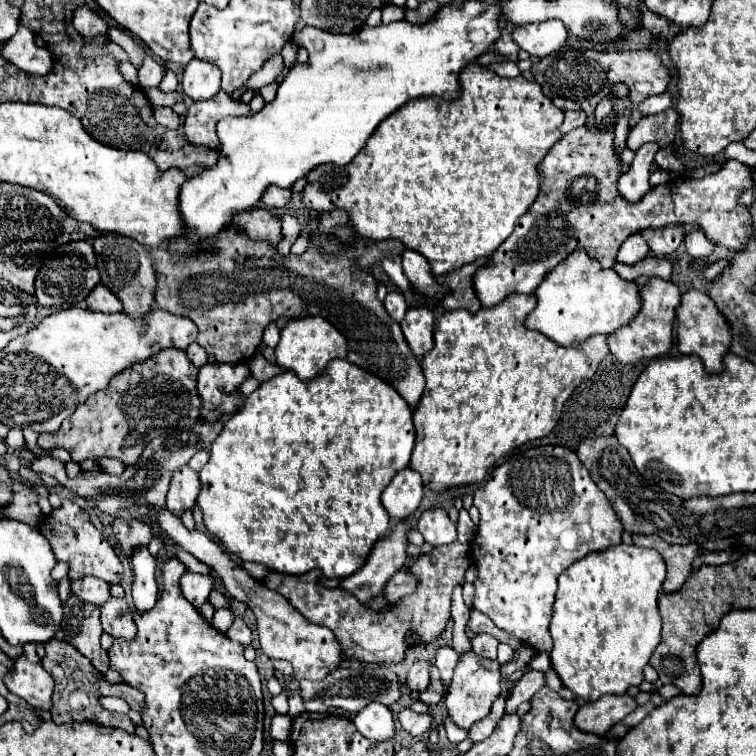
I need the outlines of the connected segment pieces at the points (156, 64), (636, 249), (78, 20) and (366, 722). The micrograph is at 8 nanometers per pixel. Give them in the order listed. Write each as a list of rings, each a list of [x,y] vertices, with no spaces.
[[[146,53],[146,55],[144,55],[144,63],[142,63],[142,67],[138,69],[140,87],[144,87],[144,89],[158,87],[162,75],[164,75],[164,65],[162,65],[160,61],[156,61],[154,57],[150,57],[150,53]]]
[[[634,233],[630,235],[622,245],[620,245],[620,251],[618,251],[618,261],[620,263],[636,263],[640,259],[644,259],[646,255],[650,253],[646,241],[642,239],[640,233]]]
[[[82,5],[82,7],[78,7],[78,9],[74,11],[72,23],[74,23],[74,27],[78,29],[78,33],[84,35],[86,39],[92,39],[92,37],[96,37],[96,35],[104,35],[106,29],[108,29],[106,21],[104,21],[94,9],[90,9],[90,7],[86,7],[86,5]]]
[[[368,703],[352,719],[358,731],[374,741],[388,741],[394,737],[394,715],[382,703]]]

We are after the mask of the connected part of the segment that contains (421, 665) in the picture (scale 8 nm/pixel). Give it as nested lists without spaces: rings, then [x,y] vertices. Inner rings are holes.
[[[416,661],[412,665],[412,669],[408,671],[408,677],[404,681],[404,687],[408,691],[422,691],[422,689],[426,689],[428,683],[430,683],[428,667],[430,667],[430,661]]]

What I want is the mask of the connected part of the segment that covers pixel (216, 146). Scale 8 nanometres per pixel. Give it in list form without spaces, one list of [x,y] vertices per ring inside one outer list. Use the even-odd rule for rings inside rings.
[[[224,91],[216,93],[210,101],[192,103],[184,117],[184,135],[192,145],[204,145],[214,151],[220,151],[220,141],[216,135],[216,123],[222,117],[248,115],[250,109],[246,103],[234,101]]]

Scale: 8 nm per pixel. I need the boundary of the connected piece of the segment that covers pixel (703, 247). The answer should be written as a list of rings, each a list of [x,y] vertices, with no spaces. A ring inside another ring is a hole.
[[[694,225],[694,231],[684,237],[684,243],[686,243],[686,251],[692,257],[708,257],[712,253],[712,243],[704,237],[700,225]]]

